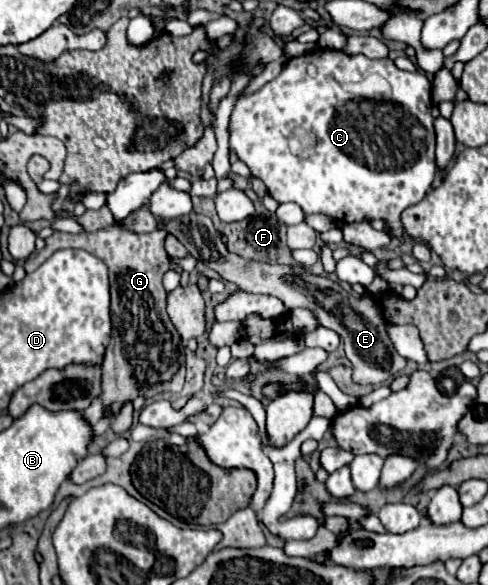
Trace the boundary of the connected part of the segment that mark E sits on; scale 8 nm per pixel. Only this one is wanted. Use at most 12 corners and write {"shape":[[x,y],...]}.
{"shape":[[202,214],[168,220],[190,256],[340,334],[358,384],[406,366],[372,296],[300,264],[232,254]]}

